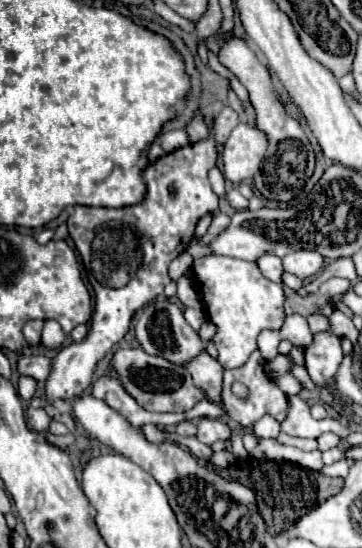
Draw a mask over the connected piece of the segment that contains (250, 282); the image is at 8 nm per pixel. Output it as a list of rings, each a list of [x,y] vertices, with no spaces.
[[[208,254],[194,260],[194,280],[200,288],[206,316],[216,326],[212,338],[218,350],[218,362],[224,368],[240,368],[258,348],[256,338],[262,330],[280,330],[284,324],[284,290],[282,284],[270,282],[260,274],[256,262]]]

